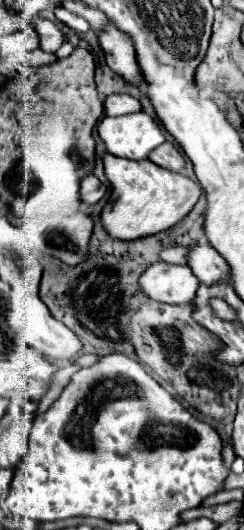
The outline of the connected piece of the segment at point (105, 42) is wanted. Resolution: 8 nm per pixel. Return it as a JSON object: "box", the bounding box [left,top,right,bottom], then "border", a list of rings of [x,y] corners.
{"box":[100,22,144,86],"border":[[[110,22],[102,34],[100,34],[100,46],[104,50],[106,56],[106,64],[120,74],[126,82],[134,84],[134,86],[144,86],[144,74],[136,62],[136,48],[130,40],[128,34],[120,32],[114,28],[114,24]]]}

